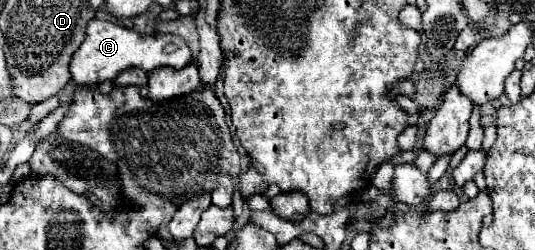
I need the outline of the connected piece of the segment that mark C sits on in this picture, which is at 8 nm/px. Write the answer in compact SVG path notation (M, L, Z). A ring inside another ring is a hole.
M93 19L87 27L87 37L79 51L71 59L71 75L77 85L95 85L97 81L107 81L117 77L123 69L139 67L143 71L153 71L157 67L183 69L191 63L191 51L179 35L141 35L135 29L121 27L111 21Z

